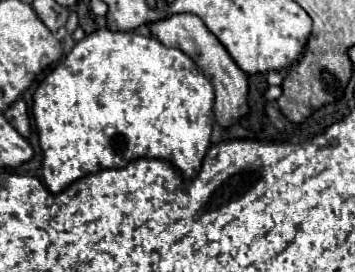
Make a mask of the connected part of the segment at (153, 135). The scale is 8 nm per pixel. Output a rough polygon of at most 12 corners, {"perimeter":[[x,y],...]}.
{"perimeter":[[99,27],[33,95],[45,187],[163,159],[195,179],[213,85]]}

